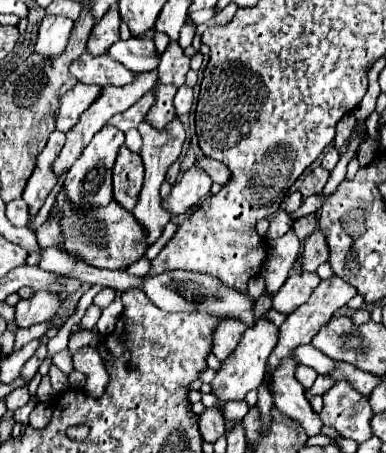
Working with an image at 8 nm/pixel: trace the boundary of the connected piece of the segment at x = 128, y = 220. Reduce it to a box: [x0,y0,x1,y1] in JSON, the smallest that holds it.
[52,189,148,269]

